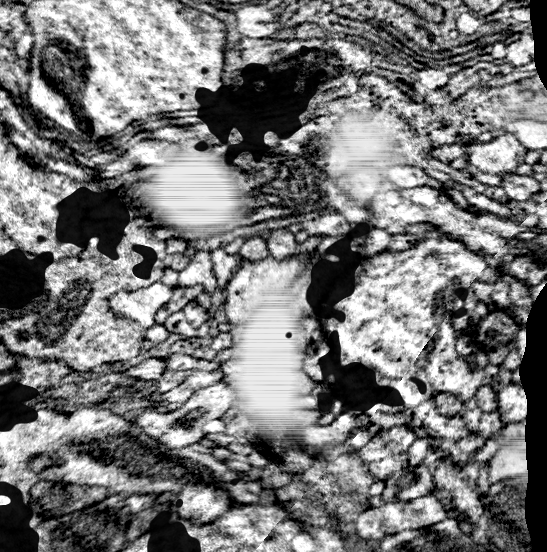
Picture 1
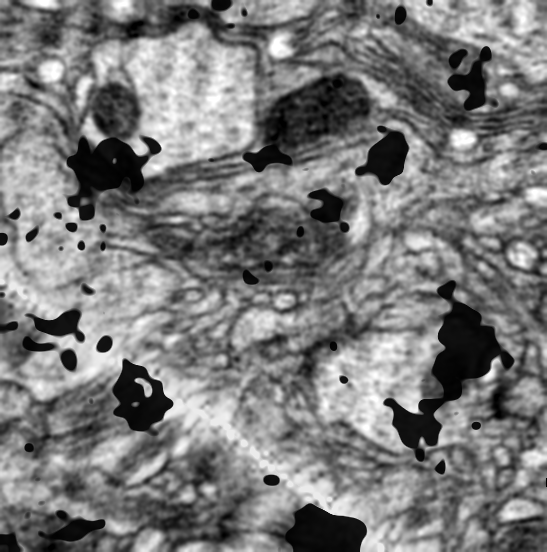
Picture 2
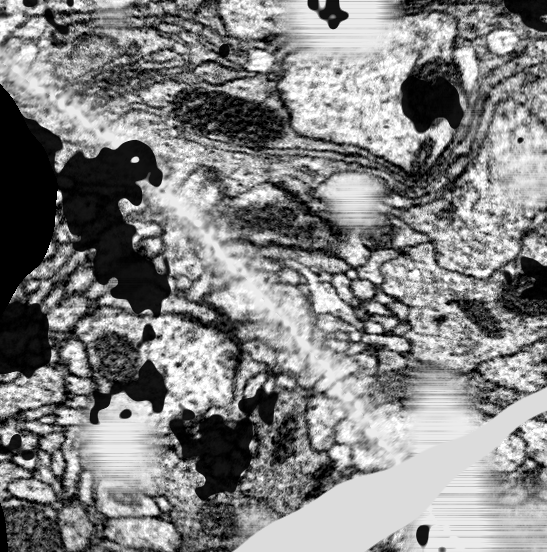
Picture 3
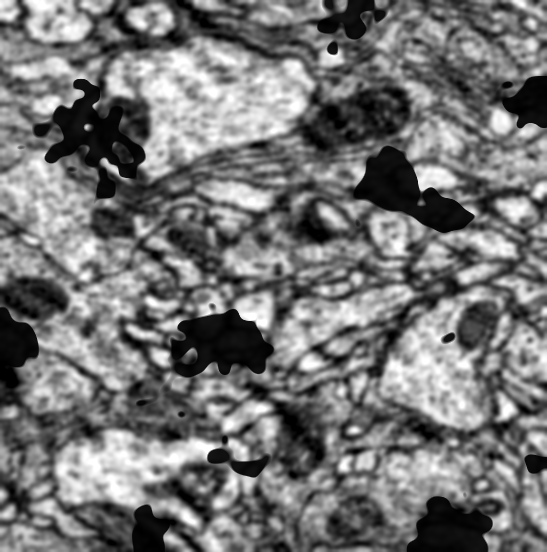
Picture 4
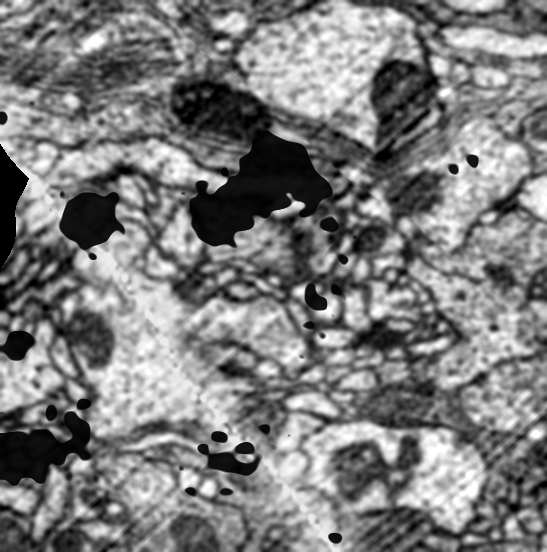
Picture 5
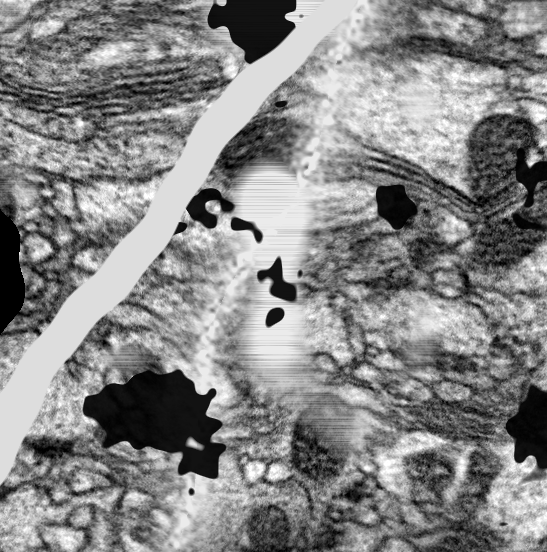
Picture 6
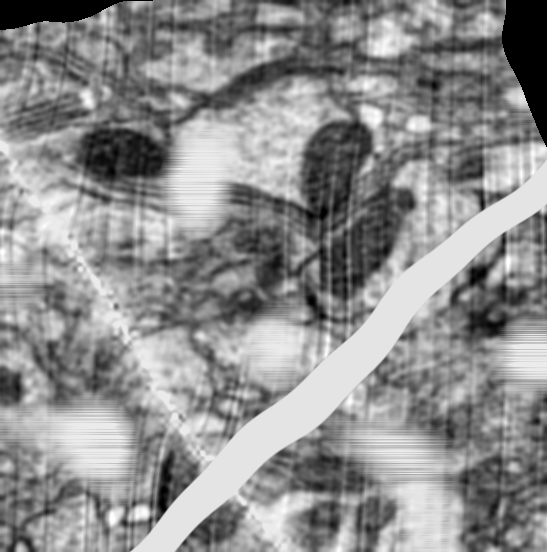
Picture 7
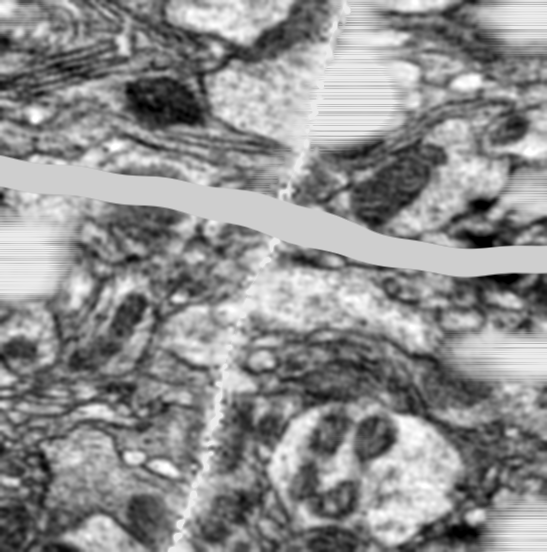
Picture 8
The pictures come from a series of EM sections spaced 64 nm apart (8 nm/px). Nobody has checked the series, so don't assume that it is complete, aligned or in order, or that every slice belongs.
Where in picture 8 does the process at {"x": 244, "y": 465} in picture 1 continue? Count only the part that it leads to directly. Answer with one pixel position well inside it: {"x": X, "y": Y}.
{"x": 271, "y": 530}

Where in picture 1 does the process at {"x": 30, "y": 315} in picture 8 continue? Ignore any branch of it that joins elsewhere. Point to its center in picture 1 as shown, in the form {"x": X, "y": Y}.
{"x": 413, "y": 310}

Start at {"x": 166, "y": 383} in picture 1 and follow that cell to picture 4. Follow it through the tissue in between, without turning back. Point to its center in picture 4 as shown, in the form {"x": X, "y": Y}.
{"x": 213, "y": 412}

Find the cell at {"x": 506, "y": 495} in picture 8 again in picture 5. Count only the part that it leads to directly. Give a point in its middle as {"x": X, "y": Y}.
{"x": 531, "y": 517}

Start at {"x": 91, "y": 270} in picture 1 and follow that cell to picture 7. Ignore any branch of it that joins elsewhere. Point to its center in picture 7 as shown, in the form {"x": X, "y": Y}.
{"x": 447, "y": 347}

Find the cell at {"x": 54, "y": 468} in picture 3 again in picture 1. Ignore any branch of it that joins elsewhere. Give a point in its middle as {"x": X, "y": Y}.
{"x": 473, "y": 418}

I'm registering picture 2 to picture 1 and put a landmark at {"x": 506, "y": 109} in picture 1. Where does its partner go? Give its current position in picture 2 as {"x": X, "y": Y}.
{"x": 527, "y": 173}

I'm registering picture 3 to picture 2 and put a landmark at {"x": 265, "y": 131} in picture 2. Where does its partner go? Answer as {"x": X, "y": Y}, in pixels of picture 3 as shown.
{"x": 285, "y": 126}

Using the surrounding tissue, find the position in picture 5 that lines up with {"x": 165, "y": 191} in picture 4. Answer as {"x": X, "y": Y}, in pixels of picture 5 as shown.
{"x": 357, "y": 157}

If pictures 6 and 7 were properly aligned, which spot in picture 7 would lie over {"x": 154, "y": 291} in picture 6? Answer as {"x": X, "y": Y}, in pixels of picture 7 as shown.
{"x": 18, "y": 302}

